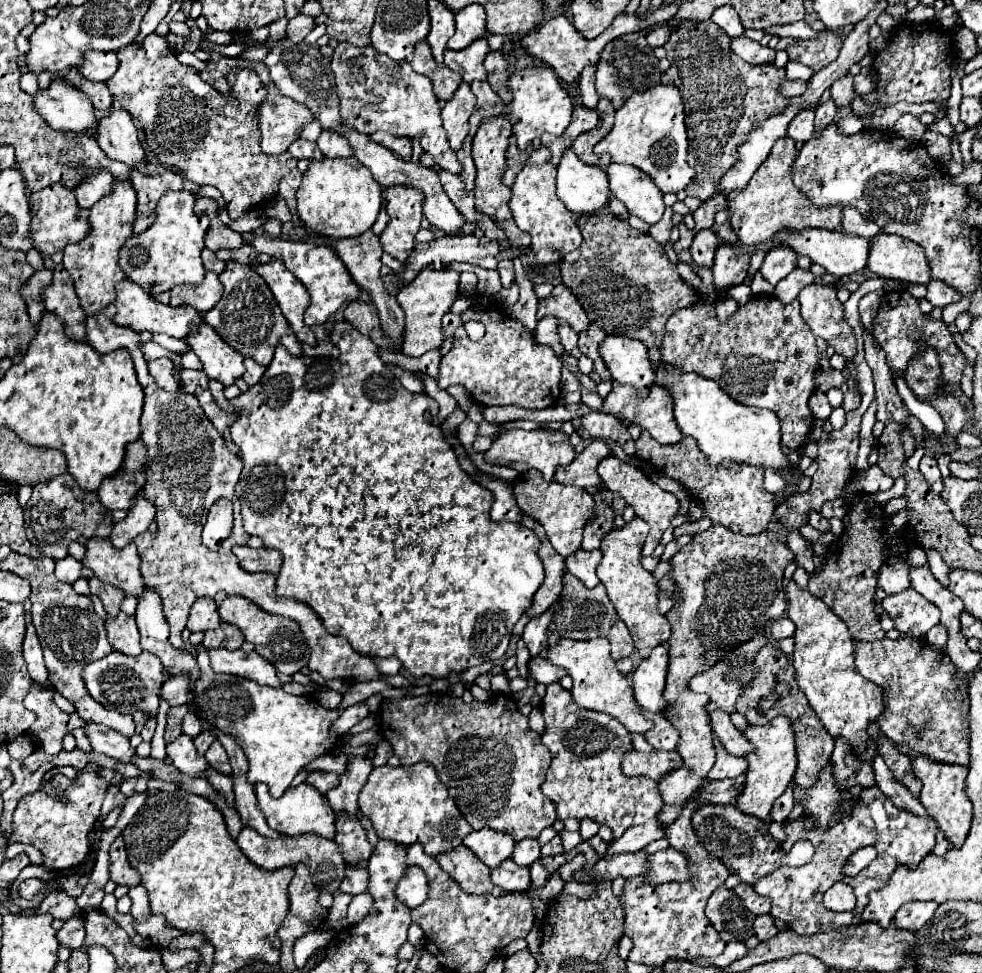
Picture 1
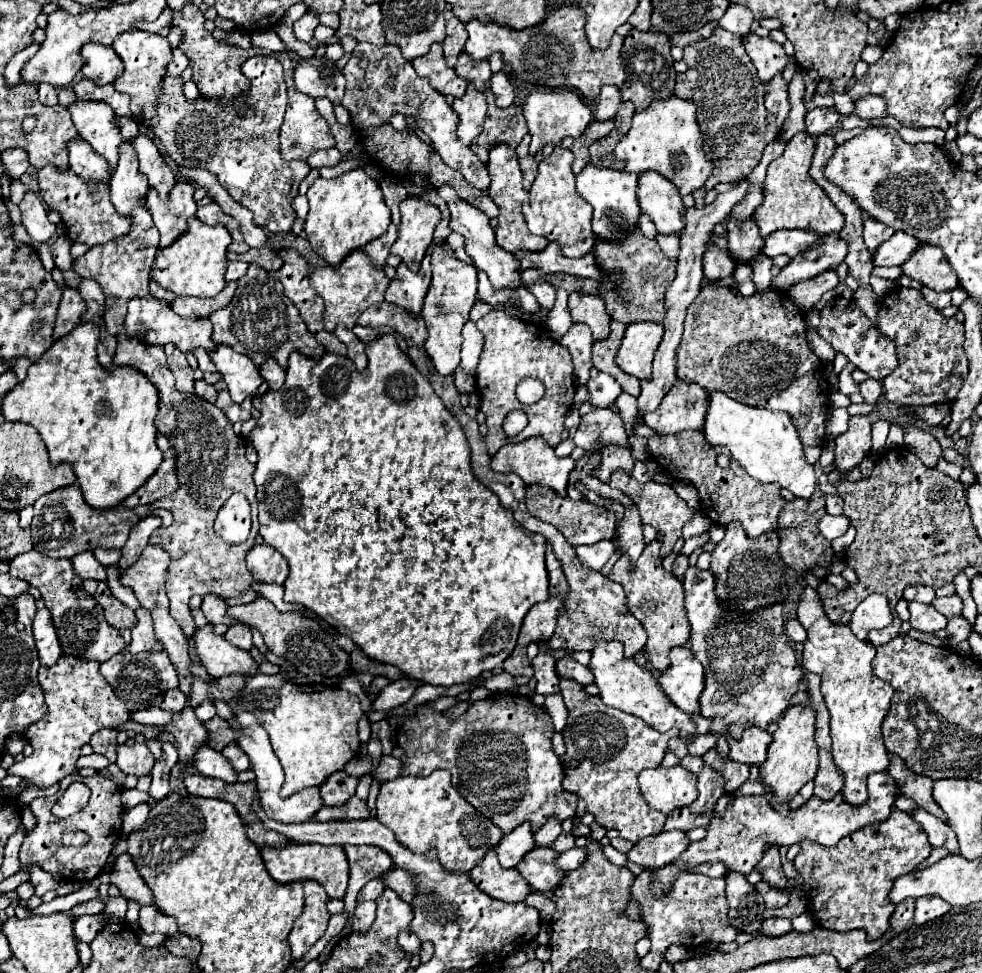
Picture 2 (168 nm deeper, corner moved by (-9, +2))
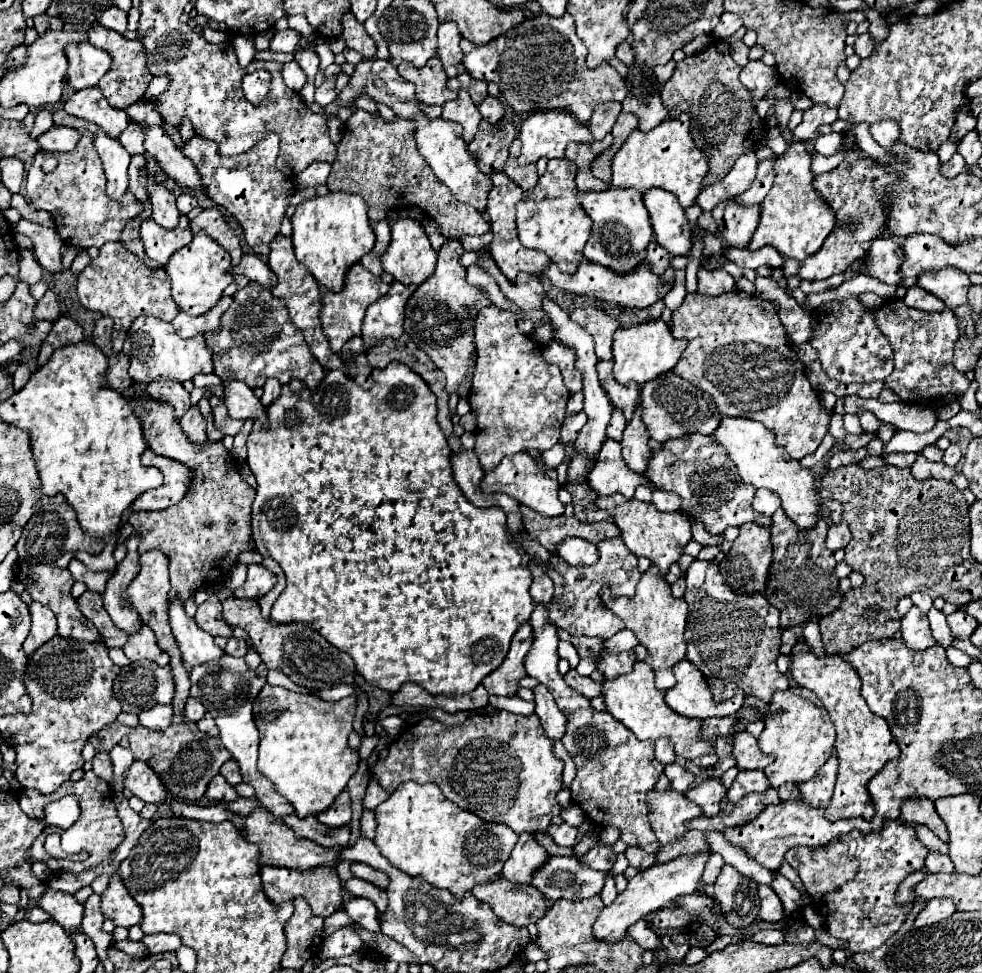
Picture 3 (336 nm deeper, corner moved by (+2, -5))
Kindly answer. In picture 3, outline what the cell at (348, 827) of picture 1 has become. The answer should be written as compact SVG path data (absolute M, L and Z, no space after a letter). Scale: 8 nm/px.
M359 862L351 864L351 872L353 872L355 878L367 880L367 882L375 884L375 886L381 888L381 890L387 890L387 886L389 886L389 876L385 876L385 872L379 872L379 870L369 868L369 866L365 866L365 864L359 864Z

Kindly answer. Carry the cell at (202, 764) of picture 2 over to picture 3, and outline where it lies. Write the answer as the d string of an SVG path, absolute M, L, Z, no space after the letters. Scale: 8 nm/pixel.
M221 774L209 784L205 796L207 796L209 800L213 800L213 802L233 802L233 800L237 800L235 788L231 788Z

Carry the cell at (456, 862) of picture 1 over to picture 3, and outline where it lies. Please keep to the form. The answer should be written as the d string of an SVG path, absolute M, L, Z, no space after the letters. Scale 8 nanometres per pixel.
M505 878L495 880L493 884L477 886L473 896L487 902L501 920L519 928L537 922L549 910L547 898L535 886L509 884Z

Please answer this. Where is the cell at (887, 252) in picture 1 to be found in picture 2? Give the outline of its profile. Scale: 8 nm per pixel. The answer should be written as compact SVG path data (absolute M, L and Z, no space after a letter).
M922 243L900 267L904 275L924 283L934 291L948 291L958 287L958 277L956 273L952 273L940 247Z

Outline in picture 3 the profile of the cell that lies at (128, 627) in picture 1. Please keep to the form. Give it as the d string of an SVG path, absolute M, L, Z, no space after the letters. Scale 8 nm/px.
M143 626L143 630L139 634L133 634L129 636L127 644L123 646L123 652L125 656L131 660L131 662L137 662L137 660L151 660L151 662L157 662L161 666L167 666L169 664L169 654L165 654L157 642L155 642L155 636L153 636L153 630L149 626Z

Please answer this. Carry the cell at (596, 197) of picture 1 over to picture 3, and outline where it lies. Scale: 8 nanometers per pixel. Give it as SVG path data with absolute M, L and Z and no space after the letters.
M611 188L609 192L583 194L583 208L593 220L591 238L585 246L585 258L593 264L601 264L615 274L629 274L645 262L645 250L653 240L653 226L643 198L633 188Z

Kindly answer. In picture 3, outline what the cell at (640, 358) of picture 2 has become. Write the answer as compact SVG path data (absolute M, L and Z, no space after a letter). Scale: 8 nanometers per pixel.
M651 320L639 326L621 326L615 332L613 340L613 376L621 384L627 384L631 380L635 380L637 384L645 384L657 378L657 374L673 370L685 348L687 342L673 338L669 326L663 320Z

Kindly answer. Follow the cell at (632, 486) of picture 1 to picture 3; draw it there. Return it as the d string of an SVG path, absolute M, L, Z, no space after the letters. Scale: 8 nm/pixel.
M613 494L607 498L601 496L601 498L597 498L595 504L597 504L597 508L607 510L613 516L613 522L621 530L625 546L635 556L645 556L655 566L659 566L661 576L665 576L669 572L671 564L675 564L679 560L685 544L691 540L691 524L689 524L689 520L685 520L685 516L681 512L665 514L665 512L655 510L653 504L645 504L639 500L627 500L621 494Z

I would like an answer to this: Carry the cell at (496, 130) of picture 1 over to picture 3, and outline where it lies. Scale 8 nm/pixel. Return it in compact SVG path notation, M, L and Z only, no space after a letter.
M493 172L491 180L493 180L493 190L489 192L487 218L489 218L489 224L491 224L491 232L493 232L493 242L489 246L489 252L491 252L493 260L495 260L495 264L507 276L507 280L513 280L513 282L515 282L515 278L517 278L519 272L527 272L527 274L541 274L541 272L545 272L545 268L551 264L549 256L545 256L543 252L525 248L519 242L519 238L517 238L515 204L523 198L521 188L517 188L517 184L513 184L503 172Z

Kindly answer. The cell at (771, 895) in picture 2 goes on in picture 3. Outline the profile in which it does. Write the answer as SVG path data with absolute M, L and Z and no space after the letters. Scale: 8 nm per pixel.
M769 884L759 886L759 898L761 898L759 920L763 920L763 922L779 922L785 916L783 904L781 904L779 896L775 894L775 890Z

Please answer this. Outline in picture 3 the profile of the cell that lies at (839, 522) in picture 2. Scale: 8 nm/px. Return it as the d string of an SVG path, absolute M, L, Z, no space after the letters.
M845 522L841 524L833 524L829 526L829 534L827 534L827 546L831 550L839 550L839 548L845 548L851 540L851 532L849 532L849 526Z

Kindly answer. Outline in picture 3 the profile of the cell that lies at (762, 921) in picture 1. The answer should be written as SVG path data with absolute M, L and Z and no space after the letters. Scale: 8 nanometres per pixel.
M767 928L767 930L759 930L753 938L753 942L757 944L769 944L769 946L775 946L775 944L783 944L783 932L781 930L773 930L773 928Z

